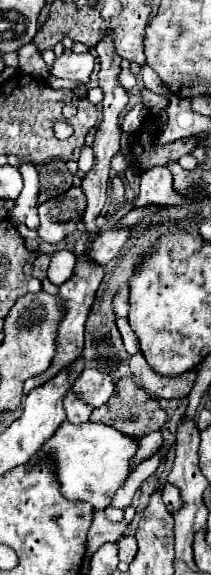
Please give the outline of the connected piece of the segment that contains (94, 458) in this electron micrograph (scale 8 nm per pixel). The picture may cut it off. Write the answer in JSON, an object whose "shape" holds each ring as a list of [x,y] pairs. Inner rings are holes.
{"shape":[[[67,420],[57,428],[57,432],[41,446],[41,450],[29,460],[51,458],[57,468],[57,482],[61,484],[61,494],[67,500],[83,500],[93,508],[107,508],[115,490],[125,482],[129,460],[137,450],[137,440],[129,440],[129,436],[121,436],[115,428],[107,424],[69,424]]]}

